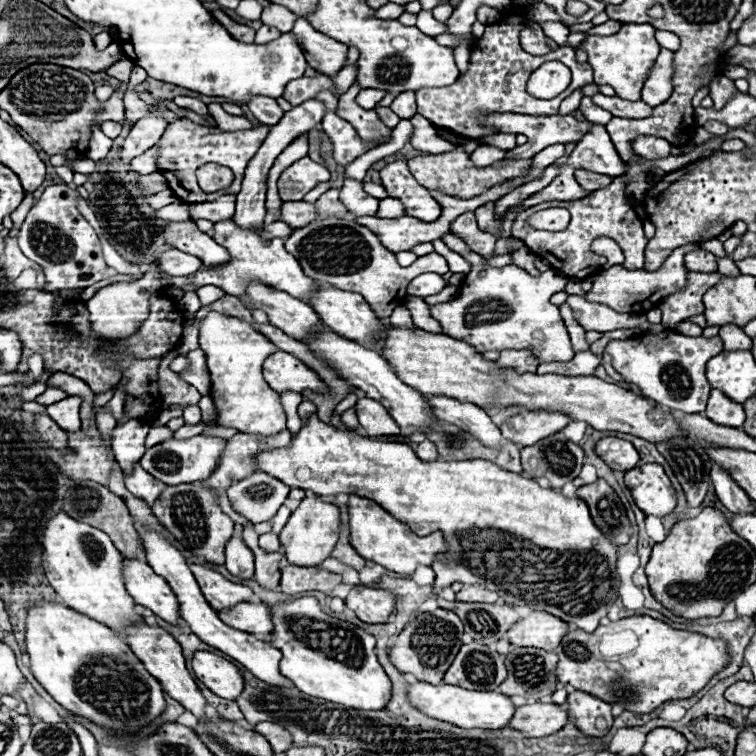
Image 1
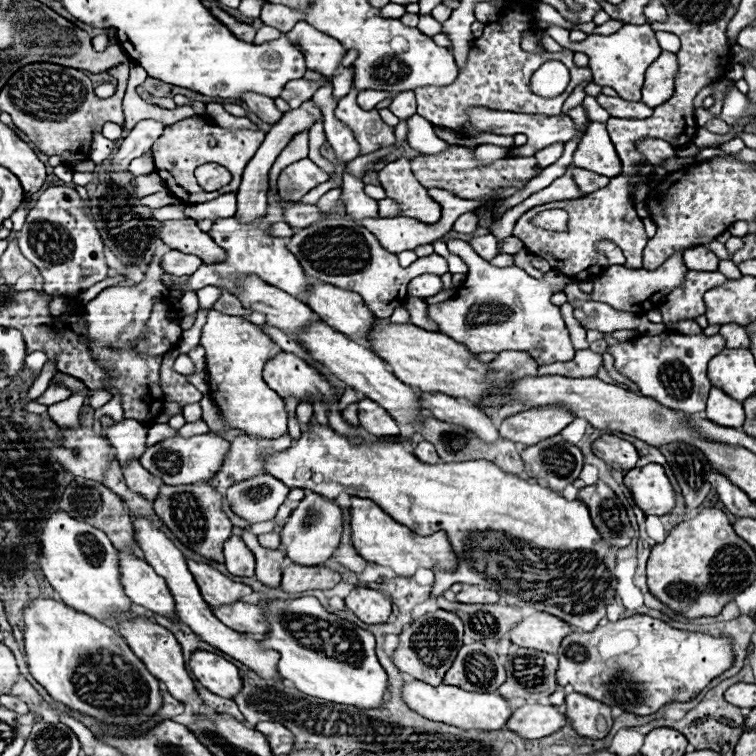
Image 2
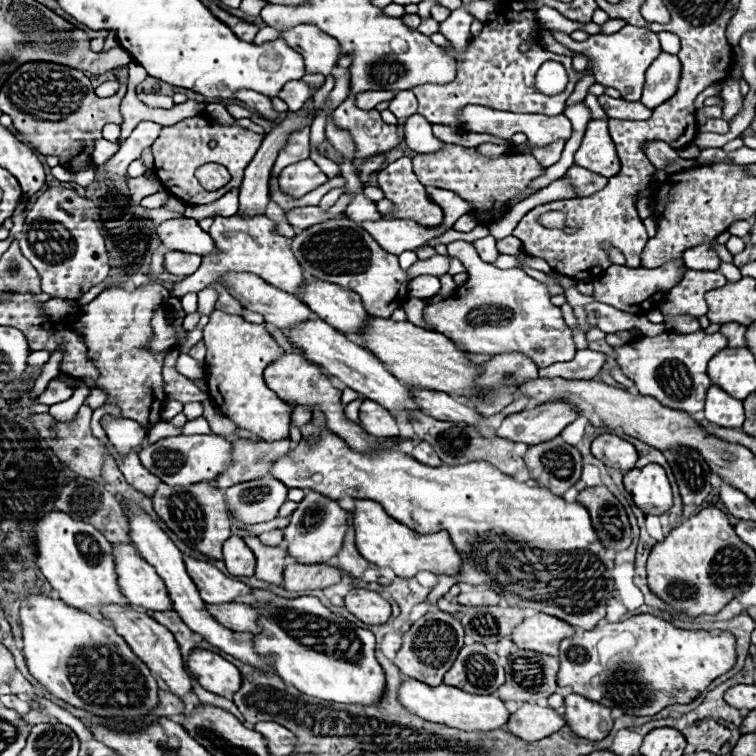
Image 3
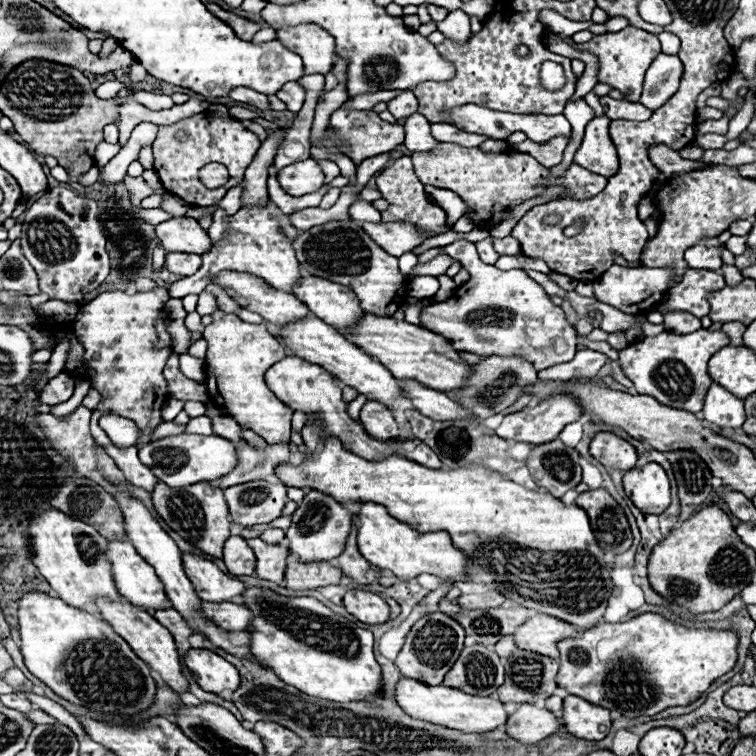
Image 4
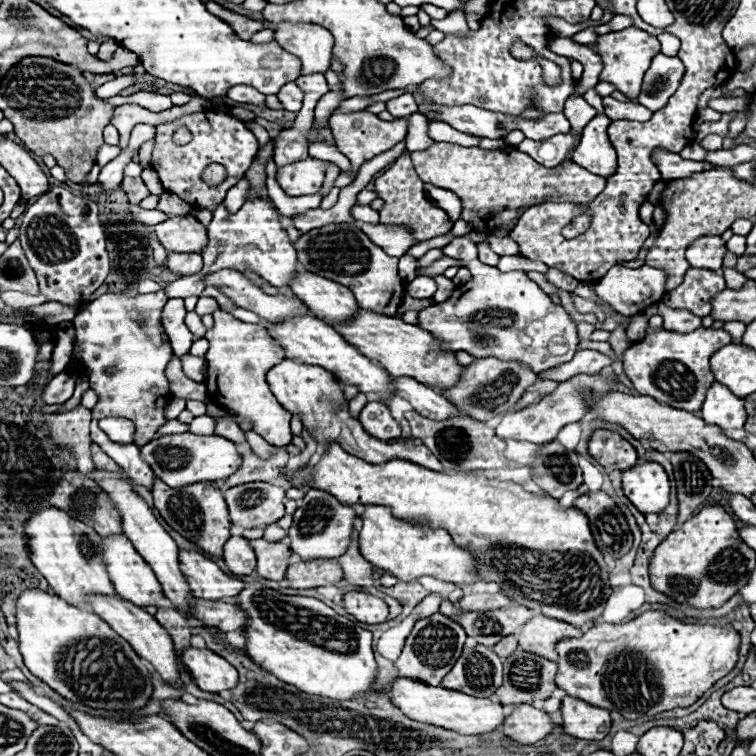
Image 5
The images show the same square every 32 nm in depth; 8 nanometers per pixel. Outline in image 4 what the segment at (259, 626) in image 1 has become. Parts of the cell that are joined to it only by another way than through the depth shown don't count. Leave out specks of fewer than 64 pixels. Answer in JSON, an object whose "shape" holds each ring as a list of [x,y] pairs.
{"shape":[[[202,602],[202,612],[212,622],[216,622],[218,626],[222,626],[224,630],[230,630],[230,632],[252,630],[254,614],[244,604],[232,604],[232,602],[210,604],[210,602]]]}

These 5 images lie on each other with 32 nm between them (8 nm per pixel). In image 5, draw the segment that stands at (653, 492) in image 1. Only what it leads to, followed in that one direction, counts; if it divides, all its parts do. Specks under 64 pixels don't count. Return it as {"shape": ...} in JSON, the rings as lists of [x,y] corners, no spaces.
{"shape":[[[656,462],[634,466],[622,474],[622,490],[644,514],[660,514],[670,502],[670,484],[664,468]]]}

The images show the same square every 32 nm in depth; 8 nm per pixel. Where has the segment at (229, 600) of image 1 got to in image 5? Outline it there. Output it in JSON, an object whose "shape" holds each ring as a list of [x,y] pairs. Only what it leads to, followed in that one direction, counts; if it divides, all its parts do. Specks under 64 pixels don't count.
{"shape":[[[180,550],[180,568],[190,582],[196,598],[202,600],[228,600],[244,590],[244,582],[224,574],[212,560],[198,552]]]}

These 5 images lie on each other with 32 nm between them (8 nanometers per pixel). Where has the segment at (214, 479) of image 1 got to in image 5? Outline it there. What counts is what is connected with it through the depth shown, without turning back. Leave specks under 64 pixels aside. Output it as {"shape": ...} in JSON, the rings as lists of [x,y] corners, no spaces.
{"shape":[[[276,446],[268,460],[262,460],[248,448],[242,452],[240,468],[234,474],[230,474],[230,478],[224,480],[224,486],[230,488],[230,486],[238,486],[242,482],[254,482],[254,480],[274,482],[280,478],[280,470],[282,470],[282,466],[286,466],[286,462],[288,462],[286,446]]]}

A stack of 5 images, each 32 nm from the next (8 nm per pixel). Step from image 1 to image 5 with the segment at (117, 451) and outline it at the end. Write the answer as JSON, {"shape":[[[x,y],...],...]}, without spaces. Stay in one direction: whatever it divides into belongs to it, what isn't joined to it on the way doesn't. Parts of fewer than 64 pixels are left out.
{"shape":[[[100,418],[100,428],[116,444],[134,444],[134,424],[126,418]]]}

